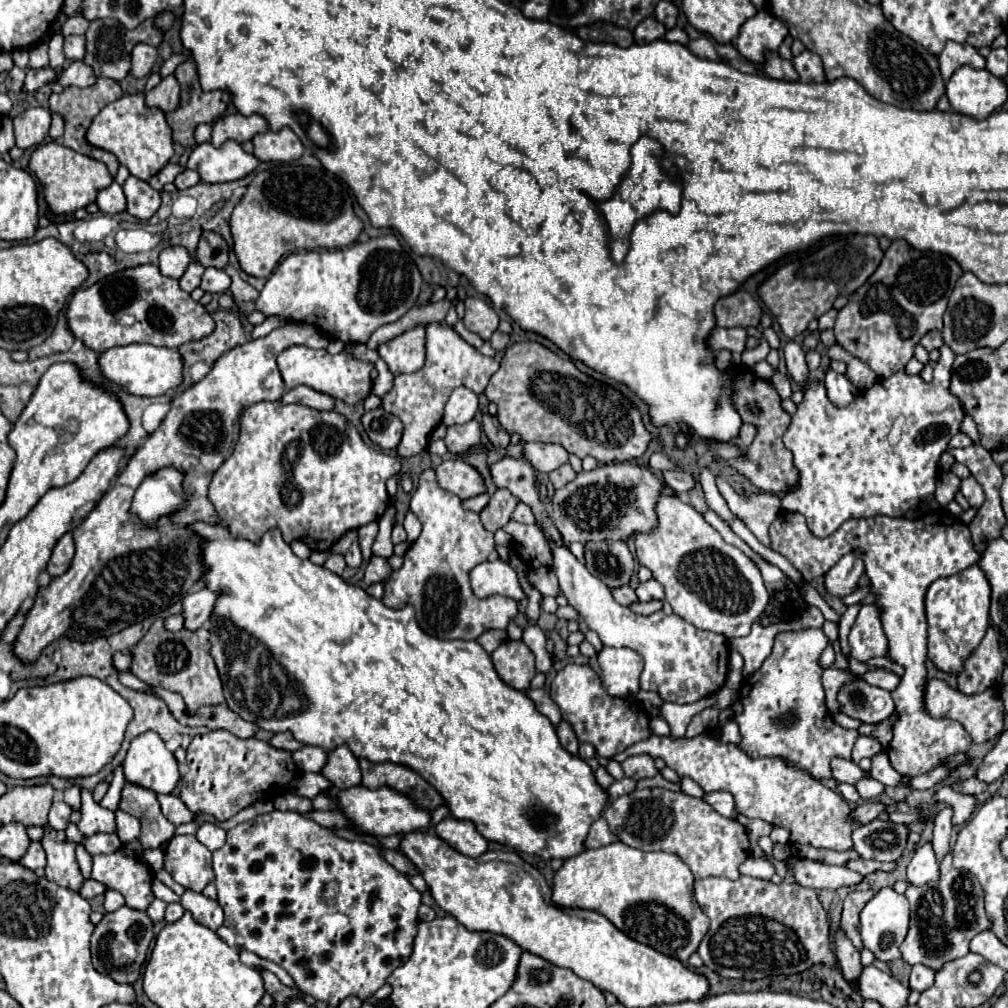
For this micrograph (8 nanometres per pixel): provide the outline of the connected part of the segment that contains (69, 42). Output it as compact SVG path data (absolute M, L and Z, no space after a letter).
M65 36L65 44L63 44L63 54L69 60L81 60L85 52L85 40L83 36Z

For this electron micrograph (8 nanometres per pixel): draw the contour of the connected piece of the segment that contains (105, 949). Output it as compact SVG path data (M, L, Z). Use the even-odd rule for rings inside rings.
M123 906L115 912L109 912L95 926L95 932L91 936L93 966L97 972L111 976L115 982L133 984L141 974L151 940L153 940L153 922L143 910L133 910L129 906Z

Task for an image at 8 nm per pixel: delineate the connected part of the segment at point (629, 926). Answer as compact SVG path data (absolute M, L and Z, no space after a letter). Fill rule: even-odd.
M615 842L597 850L585 850L579 856L565 860L565 864L555 872L551 890L551 900L555 906L595 910L611 920L621 932L629 934L633 940L653 946L667 956L675 956L681 962L687 962L687 958L697 950L699 942L709 930L709 920L693 898L691 870L687 864L683 864L683 860L679 860L679 856L669 852L643 852L623 842Z

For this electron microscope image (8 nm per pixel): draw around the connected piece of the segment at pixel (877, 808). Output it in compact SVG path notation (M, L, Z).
M863 802L861 806L857 806L857 808L853 808L853 810L851 810L851 820L861 822L861 824L867 824L867 822L875 820L875 818L877 818L877 814L879 814L883 808L885 808L883 804Z

